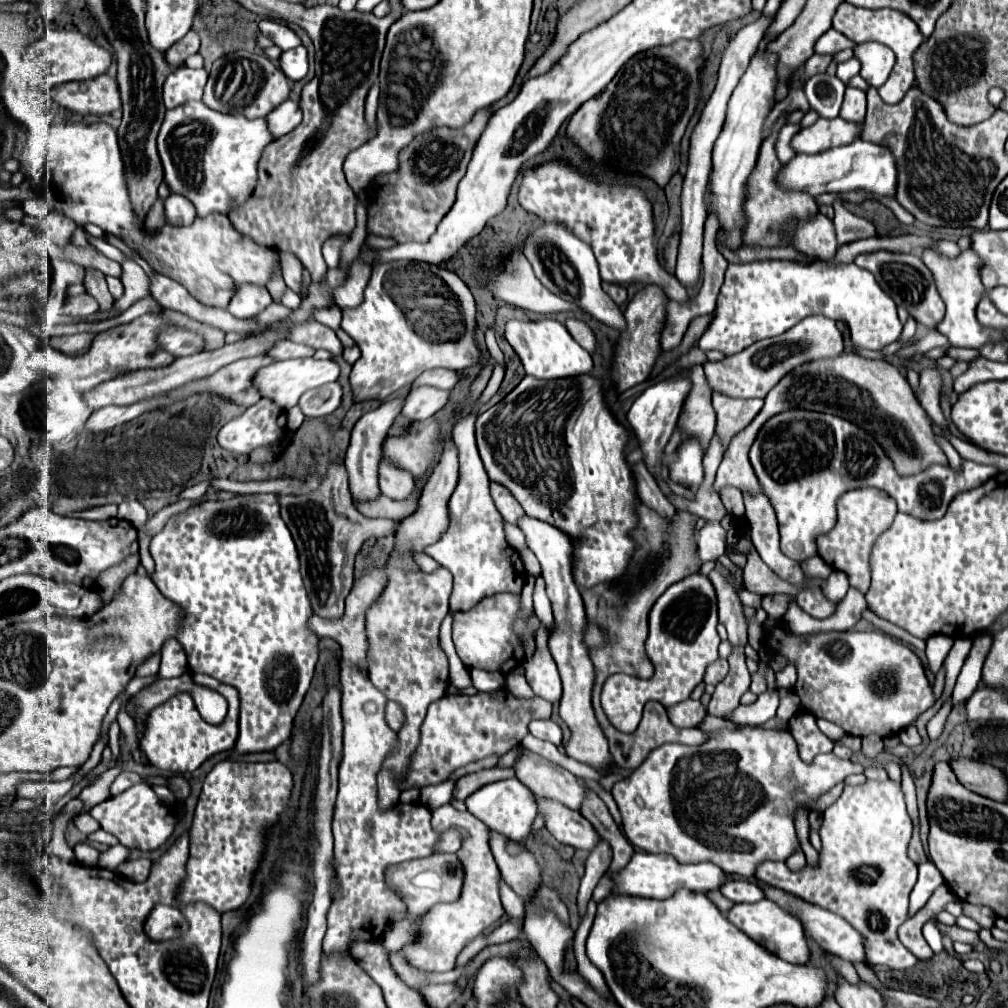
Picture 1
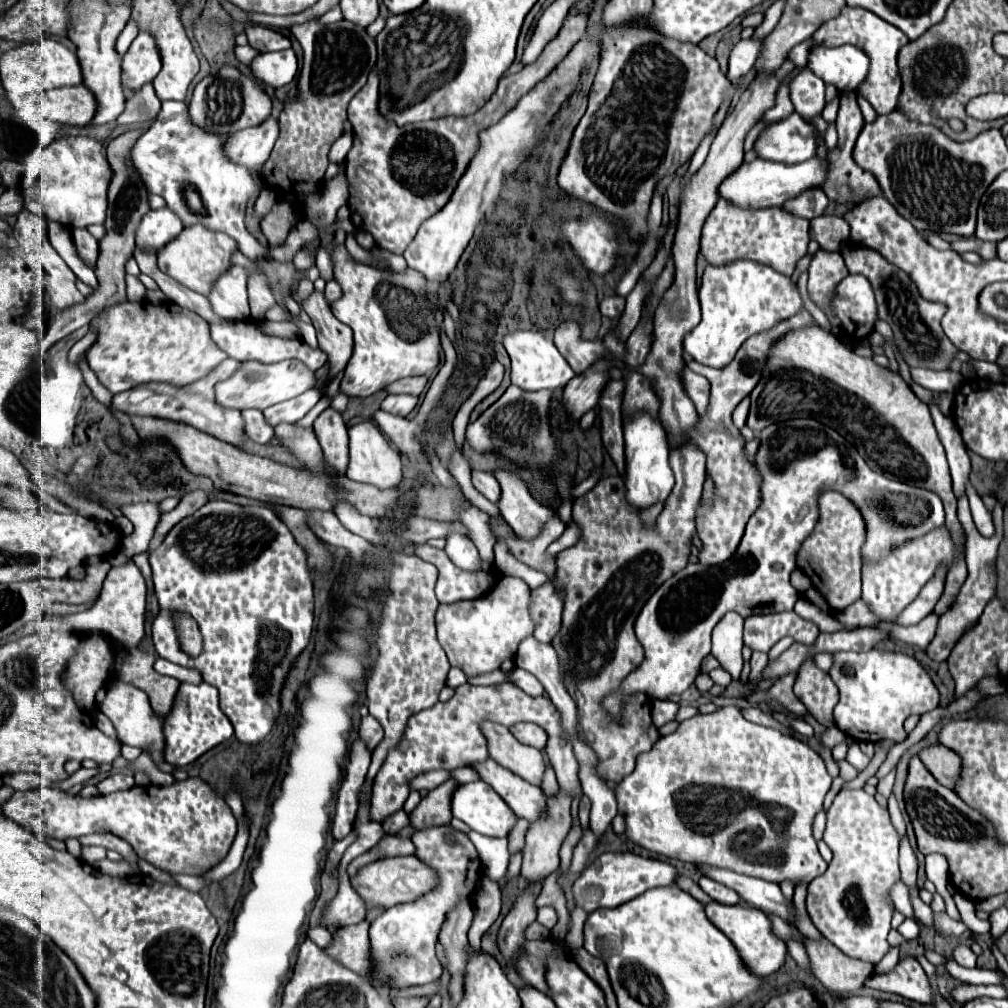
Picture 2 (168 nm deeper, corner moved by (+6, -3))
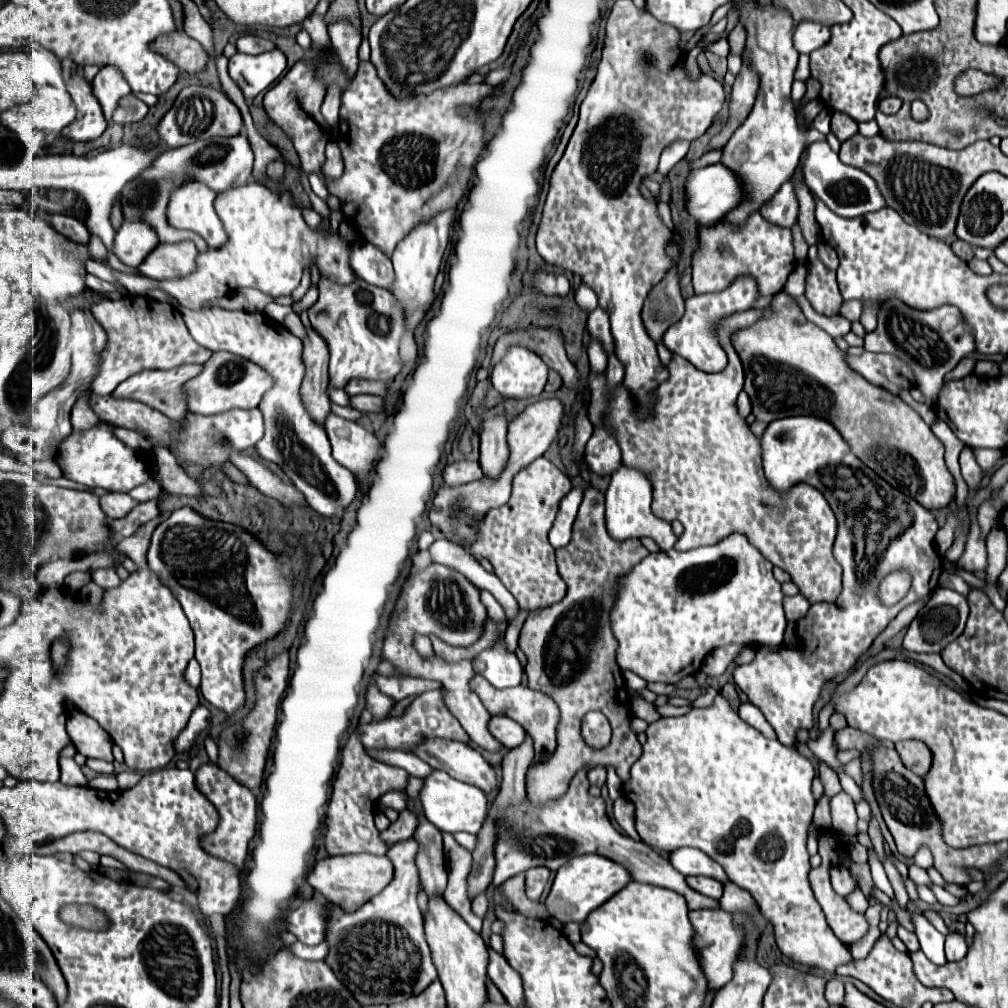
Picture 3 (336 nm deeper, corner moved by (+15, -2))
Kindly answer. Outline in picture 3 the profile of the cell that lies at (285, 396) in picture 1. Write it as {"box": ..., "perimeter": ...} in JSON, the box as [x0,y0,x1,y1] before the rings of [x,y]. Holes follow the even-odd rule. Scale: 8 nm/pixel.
{"box":[182,352,272,414],"perimeter":[[[212,352],[212,356],[202,364],[202,372],[190,378],[182,390],[186,392],[186,404],[190,412],[218,414],[232,408],[256,408],[268,386],[272,386],[272,378],[268,378],[260,366],[228,352]]]}

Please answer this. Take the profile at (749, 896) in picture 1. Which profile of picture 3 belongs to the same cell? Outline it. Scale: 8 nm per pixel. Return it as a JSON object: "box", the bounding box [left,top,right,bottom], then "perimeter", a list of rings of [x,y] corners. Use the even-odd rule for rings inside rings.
{"box":[686,876,722,900],"perimeter":[[[688,876],[686,878],[688,886],[694,888],[696,892],[704,894],[704,896],[710,896],[714,900],[718,900],[722,896],[722,884],[714,878],[706,878],[706,876]]]}

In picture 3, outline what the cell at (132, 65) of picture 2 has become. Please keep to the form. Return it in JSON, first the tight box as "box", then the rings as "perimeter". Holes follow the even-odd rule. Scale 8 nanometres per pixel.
{"box":[92,68,130,120],"perimeter":[[[102,68],[92,80],[92,94],[96,96],[104,118],[112,120],[112,112],[116,110],[118,100],[122,96],[130,94],[130,90],[128,90],[128,84],[124,82],[124,78],[120,78],[120,74],[116,74],[116,70]]]}

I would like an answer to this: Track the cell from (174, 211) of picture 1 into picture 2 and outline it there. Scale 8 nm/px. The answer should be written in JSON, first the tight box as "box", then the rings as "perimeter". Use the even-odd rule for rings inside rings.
{"box":[137,207,183,251],"perimeter":[[[169,207],[149,211],[137,229],[137,245],[157,251],[169,239],[175,239],[183,229],[183,221]]]}

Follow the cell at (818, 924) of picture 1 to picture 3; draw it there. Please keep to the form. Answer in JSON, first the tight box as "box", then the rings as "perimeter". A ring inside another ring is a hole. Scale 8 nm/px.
{"box":[668,848,728,882],"perimeter":[[[678,848],[678,850],[670,852],[668,860],[682,876],[708,876],[708,878],[716,878],[720,882],[728,880],[724,870],[716,862],[712,862],[712,858],[706,858],[706,854],[702,850]]]}

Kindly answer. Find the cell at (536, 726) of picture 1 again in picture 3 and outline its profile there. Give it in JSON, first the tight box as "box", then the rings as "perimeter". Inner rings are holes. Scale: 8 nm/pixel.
{"box":[488,716,524,748],"perimeter":[[[492,716],[488,722],[490,734],[504,746],[504,748],[514,748],[520,746],[524,740],[524,728],[518,722],[512,722],[504,716]]]}

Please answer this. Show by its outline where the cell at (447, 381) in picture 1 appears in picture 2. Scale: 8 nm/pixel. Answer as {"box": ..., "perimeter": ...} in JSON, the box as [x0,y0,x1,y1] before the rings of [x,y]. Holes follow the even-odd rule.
{"box":[387,375,427,395],"perimeter":[[[421,375],[421,377],[409,377],[409,379],[399,379],[397,383],[391,383],[387,387],[389,393],[409,393],[409,395],[421,395],[427,387],[427,377]]]}

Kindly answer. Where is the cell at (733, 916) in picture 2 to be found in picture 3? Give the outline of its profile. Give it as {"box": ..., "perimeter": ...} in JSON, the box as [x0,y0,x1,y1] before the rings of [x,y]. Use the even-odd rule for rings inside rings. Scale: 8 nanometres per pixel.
{"box":[688,910,742,990],"perimeter":[[[692,910],[688,914],[690,924],[694,928],[694,938],[692,938],[692,946],[700,956],[700,968],[702,974],[708,982],[708,990],[718,990],[724,984],[730,982],[732,978],[732,964],[738,956],[738,952],[742,950],[742,930],[734,928],[732,924],[732,916],[724,910]]]}

